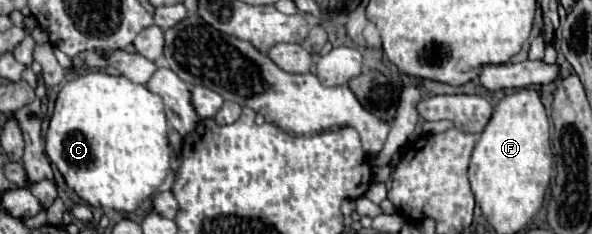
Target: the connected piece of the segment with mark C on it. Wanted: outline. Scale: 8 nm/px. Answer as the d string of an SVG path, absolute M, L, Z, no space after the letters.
M92 71L68 81L60 89L46 133L46 155L64 175L66 185L92 207L108 207L124 213L136 211L166 179L170 153L164 105L144 85L136 85L122 75L114 77L104 71Z

